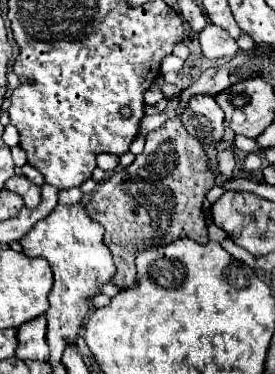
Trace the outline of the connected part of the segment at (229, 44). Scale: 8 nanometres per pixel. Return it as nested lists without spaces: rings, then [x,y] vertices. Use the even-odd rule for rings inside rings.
[[[208,24],[202,32],[200,32],[200,46],[202,46],[202,54],[206,58],[232,58],[238,54],[238,44],[234,38],[230,38],[230,34],[226,34],[226,30],[222,30],[220,26]]]

